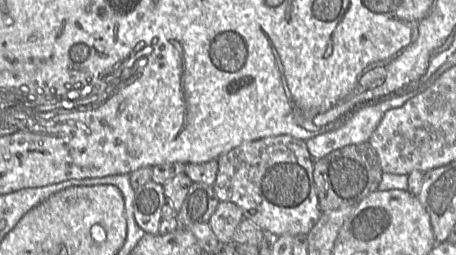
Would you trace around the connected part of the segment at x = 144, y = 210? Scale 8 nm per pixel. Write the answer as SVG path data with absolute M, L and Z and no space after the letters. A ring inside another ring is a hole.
M151 179L135 190L133 211L138 226L148 234L159 234L161 211L166 203L164 188Z

